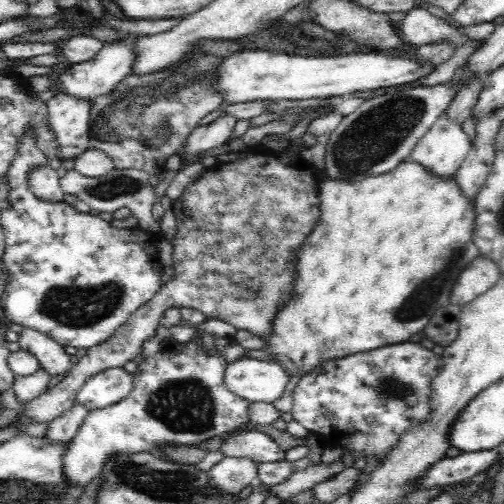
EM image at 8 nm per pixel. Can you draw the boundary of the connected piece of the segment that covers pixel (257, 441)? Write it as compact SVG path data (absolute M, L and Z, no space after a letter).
M258 429L228 433L219 451L226 458L249 458L258 463L280 462L285 456L285 451L274 439Z

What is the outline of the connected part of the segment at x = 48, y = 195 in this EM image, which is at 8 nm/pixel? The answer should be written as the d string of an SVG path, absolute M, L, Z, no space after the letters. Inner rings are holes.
M51 164L34 167L27 176L27 185L32 193L46 202L64 202L64 191L59 183L60 175Z

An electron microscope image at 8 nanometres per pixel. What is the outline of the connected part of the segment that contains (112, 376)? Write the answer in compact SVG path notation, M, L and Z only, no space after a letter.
M106 367L85 380L77 392L77 402L87 410L98 410L120 402L132 390L132 375L123 367Z

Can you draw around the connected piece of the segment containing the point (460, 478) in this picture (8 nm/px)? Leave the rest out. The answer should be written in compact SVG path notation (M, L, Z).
M480 450L478 452L465 452L456 457L444 457L442 461L426 470L423 480L417 484L416 489L447 487L470 480L488 467L494 465L498 450Z

